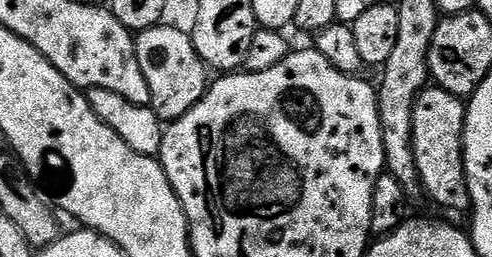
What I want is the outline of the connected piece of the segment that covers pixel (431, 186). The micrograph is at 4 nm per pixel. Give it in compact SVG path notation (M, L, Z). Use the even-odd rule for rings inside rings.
M428 86L415 97L411 119L411 149L418 183L435 204L466 213L471 207L467 179L463 173L463 123L467 117L464 101L438 86Z

